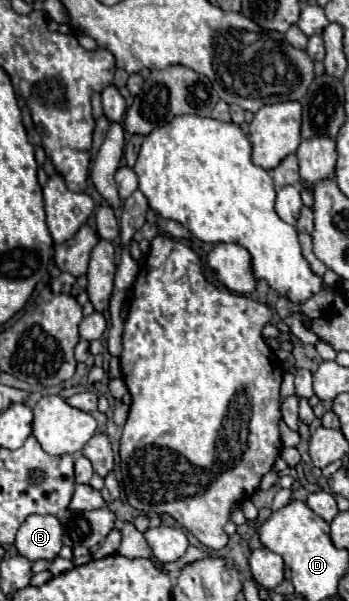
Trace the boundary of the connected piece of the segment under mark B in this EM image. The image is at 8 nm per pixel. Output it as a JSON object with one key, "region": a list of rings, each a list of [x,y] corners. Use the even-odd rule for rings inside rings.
{"region":[[[32,514],[28,516],[28,520],[20,526],[18,534],[16,534],[16,550],[20,556],[36,562],[40,558],[44,560],[52,560],[58,556],[60,548],[62,548],[62,526],[58,522],[56,516],[40,516],[40,514]]]}

